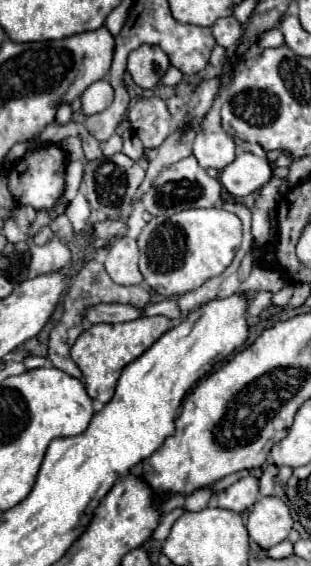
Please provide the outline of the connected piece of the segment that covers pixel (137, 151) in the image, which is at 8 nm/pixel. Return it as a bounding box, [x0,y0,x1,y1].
[122,136,144,160]

